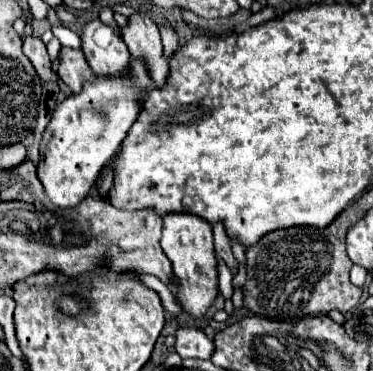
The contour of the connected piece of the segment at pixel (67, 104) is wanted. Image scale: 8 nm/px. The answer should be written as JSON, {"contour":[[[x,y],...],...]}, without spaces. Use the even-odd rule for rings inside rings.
{"contour":[[[137,59],[131,61],[131,75],[131,79],[95,79],[93,83],[85,83],[79,95],[67,97],[53,111],[53,117],[41,141],[41,161],[37,165],[37,177],[43,183],[47,197],[57,207],[77,207],[89,197],[99,171],[119,149],[129,127],[135,123],[139,115],[139,91],[149,89],[151,79],[145,65]]]}

